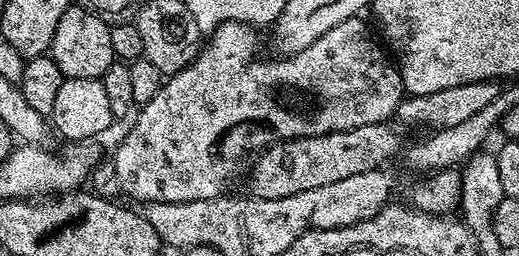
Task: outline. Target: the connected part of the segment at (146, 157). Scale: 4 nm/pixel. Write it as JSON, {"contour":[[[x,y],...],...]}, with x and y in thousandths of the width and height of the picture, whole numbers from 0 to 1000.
{"contour":[[[690,63],[661,78],[661,94],[645,94],[638,125],[622,125],[615,156],[603,172],[592,172],[592,188],[578,195],[574,211],[528,223],[528,242],[509,242],[495,227],[495,133],[487,102],[472,86],[434,86],[412,125],[401,137],[399,160],[389,176],[380,227],[360,266],[324,293],[312,316],[306,359],[291,375],[262,434],[254,465],[256,496],[241,523],[241,559],[225,586],[225,605],[216,605],[216,629],[227,672],[227,719],[235,746],[245,750],[256,773],[266,773],[272,797],[289,789],[366,789],[368,781],[399,781],[401,773],[428,770],[434,723],[455,688],[472,633],[480,586],[501,594],[513,570],[528,555],[551,555],[563,539],[590,539],[592,531],[622,531],[638,516],[661,516],[676,500],[692,500],[699,484],[723,484],[724,477],[750,477],[759,457],[780,367],[780,336],[773,320],[773,281],[753,238],[751,215],[738,191],[736,168],[711,121],[711,102],[701,86],[701,66]]]}

